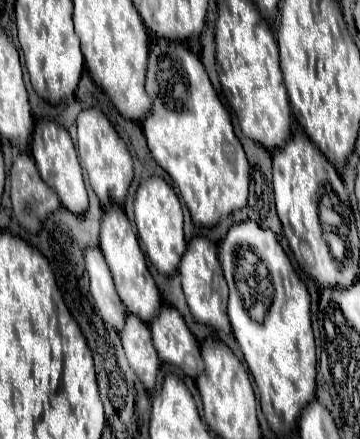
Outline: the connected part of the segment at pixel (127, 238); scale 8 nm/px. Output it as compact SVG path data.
M111 205L105 209L103 219L101 219L101 243L99 243L99 247L103 251L107 265L109 265L109 271L113 273L115 287L117 287L117 293L119 293L123 305L127 307L127 311L135 313L145 323L149 323L161 307L161 295L159 295L157 285L155 285L155 281L147 269L147 259L139 247L137 235L133 233L131 223L129 223L123 207Z

